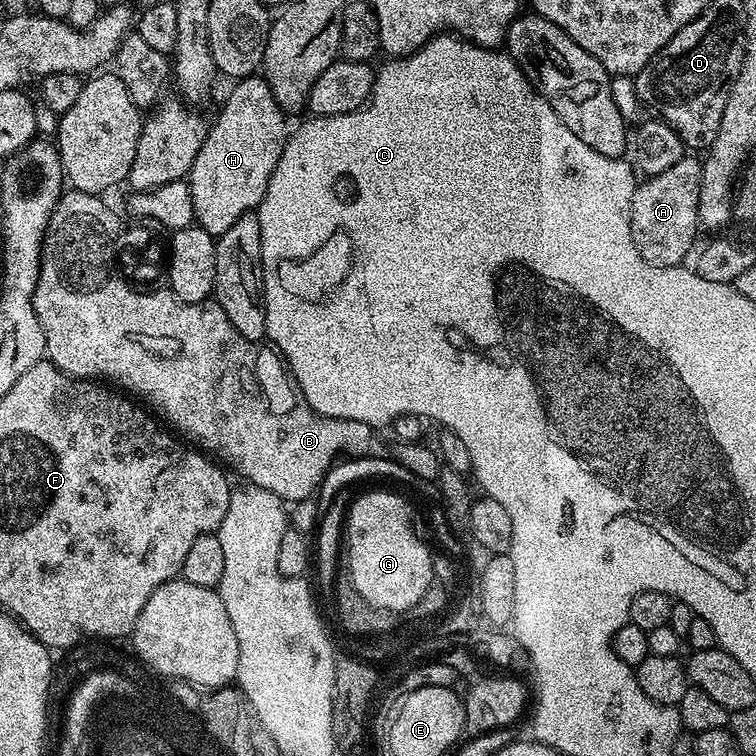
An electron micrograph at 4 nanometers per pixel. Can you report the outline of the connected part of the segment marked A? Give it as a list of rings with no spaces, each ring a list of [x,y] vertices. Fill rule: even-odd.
[[[685,154],[681,160],[674,162],[674,166],[670,166],[670,170],[662,170],[662,174],[641,179],[639,183],[637,183],[636,191],[632,193],[632,237],[634,238],[634,246],[638,250],[638,254],[642,254],[642,258],[646,262],[650,262],[659,268],[674,268],[683,265],[685,261],[687,261],[684,259],[687,258],[688,251],[690,251],[689,256],[693,251],[692,239],[695,238],[696,232],[698,233],[696,215],[698,214],[698,194],[700,193],[700,183],[702,182],[702,164],[699,159],[695,160],[692,156],[695,155]]]

